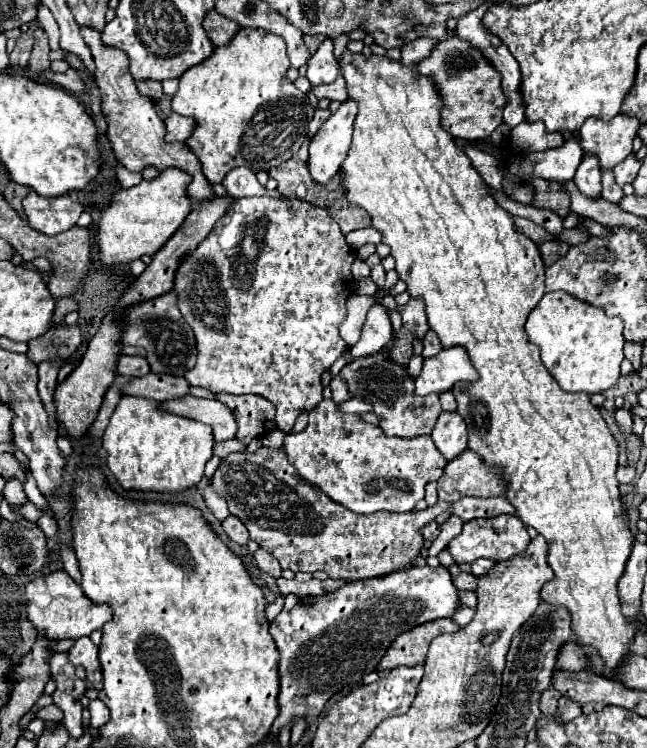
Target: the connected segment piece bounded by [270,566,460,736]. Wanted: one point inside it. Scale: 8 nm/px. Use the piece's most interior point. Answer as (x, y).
(325, 642)

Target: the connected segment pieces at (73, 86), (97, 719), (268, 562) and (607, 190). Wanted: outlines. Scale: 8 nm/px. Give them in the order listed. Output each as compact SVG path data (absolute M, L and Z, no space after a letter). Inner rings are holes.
M70 68L66 74L54 74L54 72L46 70L44 76L48 80L52 80L52 82L56 82L58 86L66 88L68 92L84 92L84 90L88 90L88 86L80 80L80 76L78 76L78 72L74 68Z
M92 700L90 702L90 706L88 706L88 710L90 710L90 726L94 726L94 728L100 728L100 726L104 726L106 722L108 722L108 718L110 718L110 712L108 712L108 708L106 708L106 704L102 702L102 700Z
M258 548L258 550L254 552L254 560L256 560L256 564L258 564L258 568L260 568L262 572L266 572L266 574L270 574L270 576L274 576L274 578L280 578L282 568L280 568L278 560L276 560L270 552Z
M602 174L602 186L604 186L604 190L602 190L602 198L604 200L608 200L612 204L618 204L624 198L622 188L614 182L612 174Z

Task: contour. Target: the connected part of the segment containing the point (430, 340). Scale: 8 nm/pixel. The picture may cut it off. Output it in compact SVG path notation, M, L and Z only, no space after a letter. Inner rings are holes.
M432 330L426 332L422 344L424 344L424 358L432 358L432 356L436 356L442 350L442 344L440 344L438 336Z

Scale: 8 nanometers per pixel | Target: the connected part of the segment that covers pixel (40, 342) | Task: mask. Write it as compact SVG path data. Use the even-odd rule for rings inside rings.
M58 324L52 330L48 330L42 338L34 338L34 342L28 342L26 356L36 364L40 364L44 360L50 360L54 356L70 358L80 344L82 344L80 326Z

